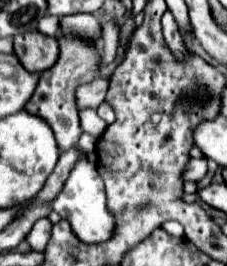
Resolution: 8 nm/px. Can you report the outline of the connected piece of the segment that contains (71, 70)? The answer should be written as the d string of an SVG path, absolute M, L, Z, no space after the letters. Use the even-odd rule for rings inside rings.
M60 36L60 58L58 62L44 70L40 82L26 104L26 110L44 118L54 130L56 142L60 150L70 150L78 144L82 128L78 124L78 110L74 104L74 88L80 84L88 84L98 76L100 68L100 44L96 40L84 40L78 36Z

